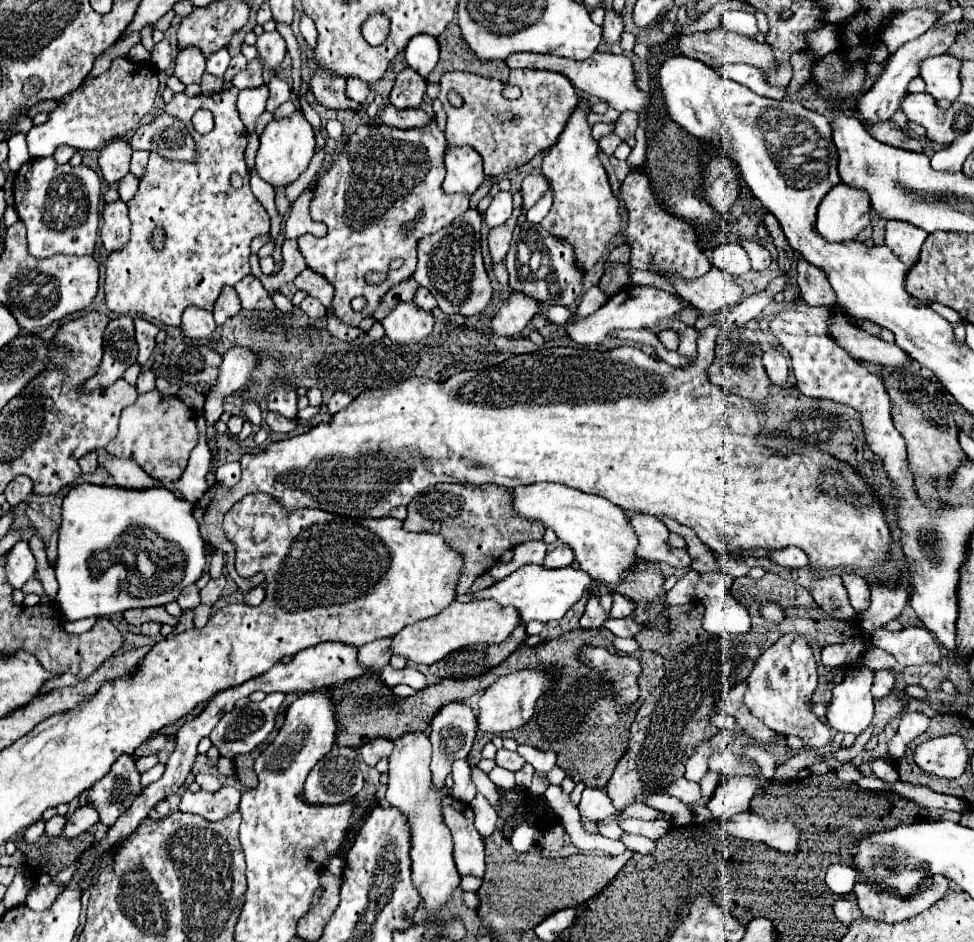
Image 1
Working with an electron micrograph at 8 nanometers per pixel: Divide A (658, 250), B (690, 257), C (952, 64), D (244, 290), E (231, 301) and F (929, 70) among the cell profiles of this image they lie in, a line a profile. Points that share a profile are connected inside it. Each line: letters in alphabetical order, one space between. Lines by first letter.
A B
C F
D
E

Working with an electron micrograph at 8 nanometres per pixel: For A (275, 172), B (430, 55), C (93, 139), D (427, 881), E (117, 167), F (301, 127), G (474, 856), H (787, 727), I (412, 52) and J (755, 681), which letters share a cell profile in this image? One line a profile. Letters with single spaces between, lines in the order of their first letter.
A F
B I
C
D
E
G
H J

